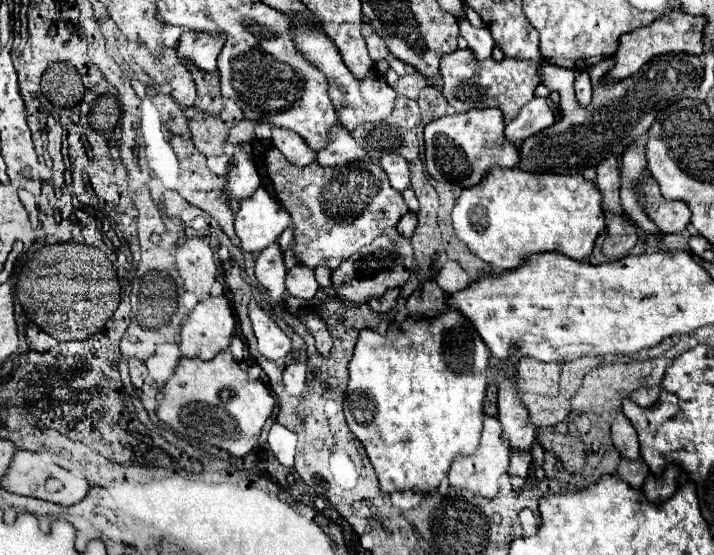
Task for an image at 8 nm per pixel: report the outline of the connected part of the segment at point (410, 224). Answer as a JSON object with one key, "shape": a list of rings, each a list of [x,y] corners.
{"shape":[[[408,214],[406,218],[402,218],[402,220],[398,222],[396,230],[398,230],[398,234],[400,234],[400,236],[410,238],[410,236],[414,234],[414,228],[416,228],[414,224],[416,224],[416,216],[414,216],[414,214]]]}

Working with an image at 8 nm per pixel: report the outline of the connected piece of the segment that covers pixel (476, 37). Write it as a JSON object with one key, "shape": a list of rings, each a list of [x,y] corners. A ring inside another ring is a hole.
{"shape":[[[466,18],[460,20],[458,26],[460,26],[460,34],[468,42],[468,50],[472,52],[474,60],[486,60],[486,58],[490,58],[492,48],[494,48],[494,40],[492,40],[490,32],[486,28],[472,28]]]}

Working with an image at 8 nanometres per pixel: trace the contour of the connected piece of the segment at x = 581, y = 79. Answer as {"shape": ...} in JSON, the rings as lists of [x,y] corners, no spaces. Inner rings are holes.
{"shape":[[[578,72],[578,74],[576,74],[574,92],[576,92],[576,100],[578,100],[580,106],[588,106],[588,104],[590,104],[590,98],[592,98],[592,84],[590,84],[588,72]]]}

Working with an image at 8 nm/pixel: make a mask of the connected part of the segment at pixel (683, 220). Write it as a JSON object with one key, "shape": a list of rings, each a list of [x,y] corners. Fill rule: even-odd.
{"shape":[[[652,178],[644,180],[642,192],[642,204],[646,208],[646,214],[662,234],[680,234],[686,230],[690,222],[690,210],[686,204],[662,198],[658,184]]]}

